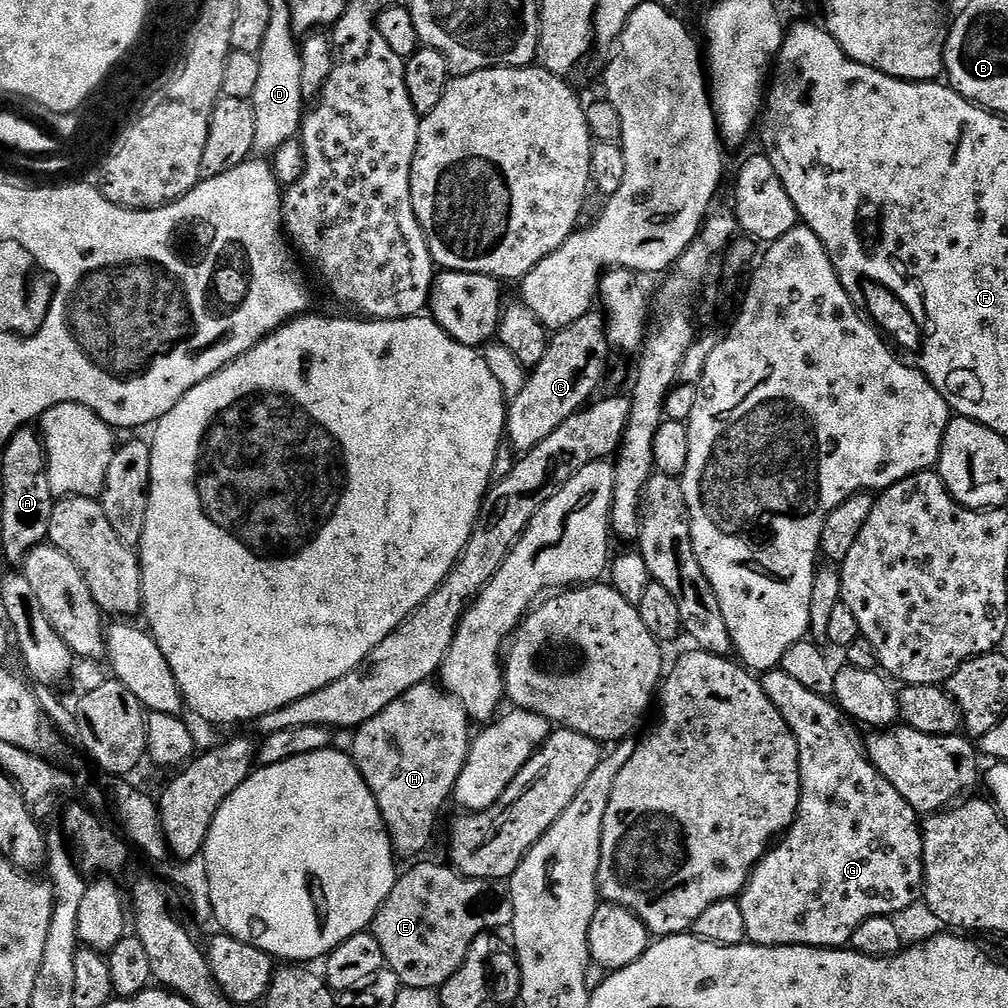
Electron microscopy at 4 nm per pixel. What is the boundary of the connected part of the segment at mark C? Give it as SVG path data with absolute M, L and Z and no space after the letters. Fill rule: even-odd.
M596 310L587 312L585 316L578 318L578 322L559 329L549 339L548 349L542 360L538 362L536 368L527 373L522 390L518 390L518 394L511 397L506 408L508 423L506 436L517 453L523 454L533 448L539 440L546 439L555 428L562 426L562 422L570 419L575 412L579 412L597 395L596 387L603 382L604 371L608 368L608 352L610 353L610 345L606 321Z

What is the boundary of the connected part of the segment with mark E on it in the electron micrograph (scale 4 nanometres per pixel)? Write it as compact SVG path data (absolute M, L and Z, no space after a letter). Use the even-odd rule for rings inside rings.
M416 864L405 876L403 873L370 925L372 936L378 938L378 946L382 946L385 965L398 974L401 985L406 988L439 989L460 969L474 938L500 930L496 928L507 929L512 923L512 898L503 887L490 880L466 878L444 864Z

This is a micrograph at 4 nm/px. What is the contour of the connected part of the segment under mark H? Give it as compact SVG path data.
M435 683L419 684L414 686L414 690L406 690L406 694L402 694L402 698L398 698L394 702L390 702L390 706L386 706L386 710L382 710L382 714L374 714L374 718L370 718L370 722L360 725L355 729L352 740L352 748L350 747L350 755L352 761L356 764L357 770L362 774L362 778L366 782L366 786L370 786L370 790L374 794L374 802L378 802L378 810L382 814L382 822L388 831L388 837L392 843L393 853L397 857L416 856L424 847L427 846L432 831L436 828L436 819L440 816L440 807L447 800L453 799L456 783L462 774L462 766L468 757L468 745L470 743L470 732L468 736L468 724L470 725L470 717L468 712L460 704L456 697L445 692L443 687L437 686Z

